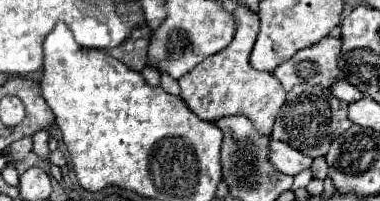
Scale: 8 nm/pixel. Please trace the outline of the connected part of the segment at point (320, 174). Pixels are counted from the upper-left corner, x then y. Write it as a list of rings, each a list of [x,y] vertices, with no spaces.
[[[318,157],[313,160],[311,166],[313,177],[324,180],[328,175],[328,164],[325,157]]]

